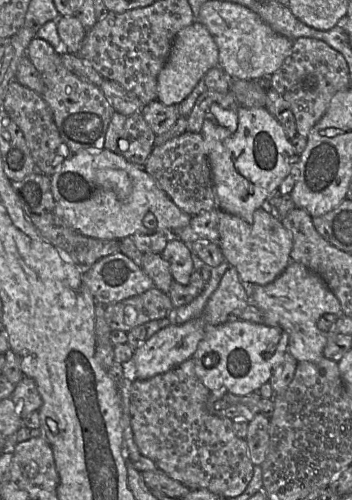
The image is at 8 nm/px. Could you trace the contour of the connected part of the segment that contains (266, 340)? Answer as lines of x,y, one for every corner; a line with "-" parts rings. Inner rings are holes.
230,319
217,326
207,326
203,339
191,357
195,373
211,392
227,391
238,396
248,395
269,382
273,373
283,364
288,340
287,332
264,323
-
206,355
215,355
214,365
204,365

